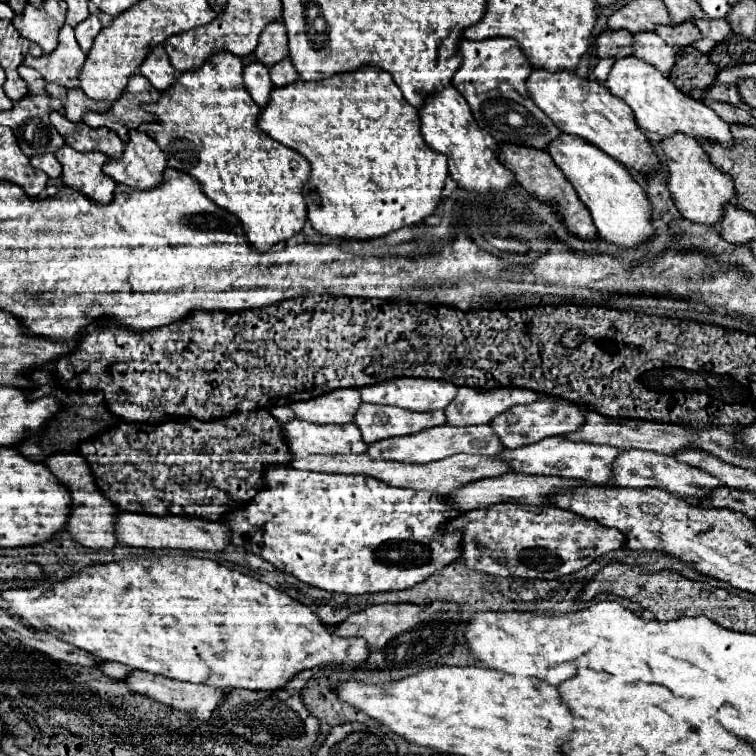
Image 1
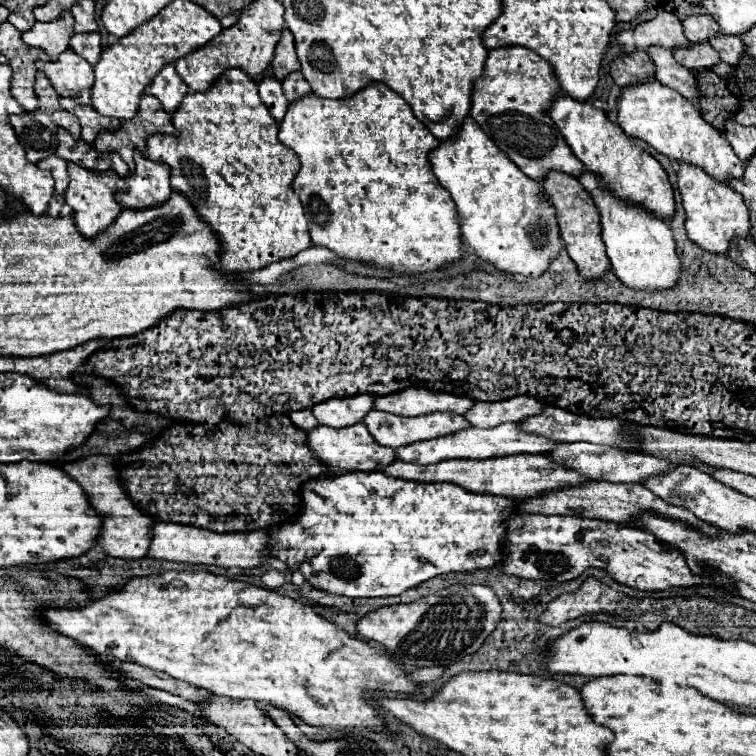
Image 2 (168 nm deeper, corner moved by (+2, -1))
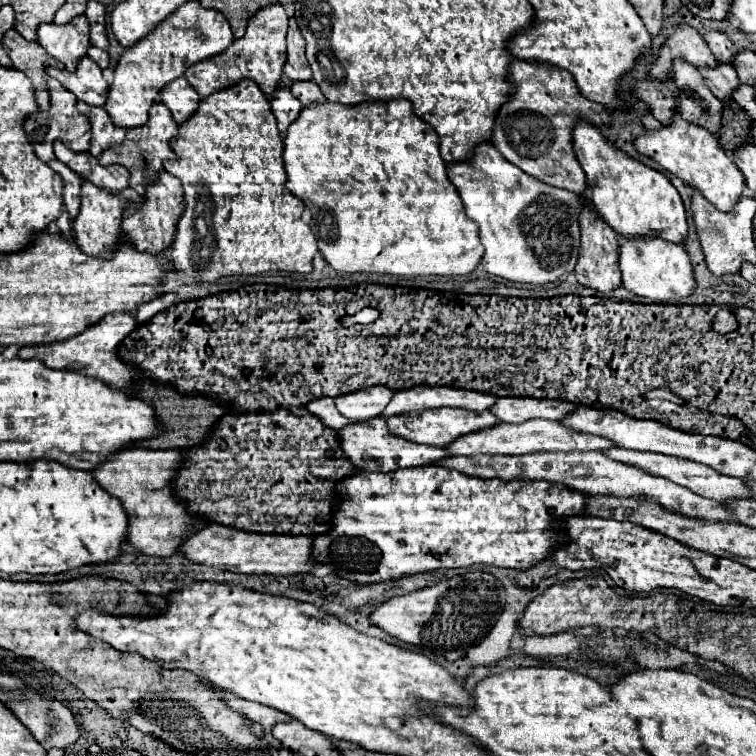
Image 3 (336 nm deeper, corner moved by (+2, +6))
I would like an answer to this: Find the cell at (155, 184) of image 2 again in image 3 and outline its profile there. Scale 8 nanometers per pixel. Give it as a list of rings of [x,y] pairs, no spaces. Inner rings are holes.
[[[162,171],[158,173],[158,179],[146,187],[146,199],[142,203],[128,205],[122,221],[122,231],[126,233],[128,243],[132,243],[136,249],[140,249],[142,253],[158,255],[172,245],[178,217],[182,217],[182,213],[184,213],[182,183],[174,175]]]

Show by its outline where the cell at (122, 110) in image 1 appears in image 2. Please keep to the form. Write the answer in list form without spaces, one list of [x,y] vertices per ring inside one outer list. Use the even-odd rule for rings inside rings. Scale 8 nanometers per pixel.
[[[144,94],[140,100],[138,116],[134,116],[134,120],[124,120],[118,132],[102,132],[94,146],[100,152],[118,152],[132,170],[132,152],[134,148],[140,148],[144,152],[146,136],[150,132],[174,134],[176,128],[170,122],[170,114],[162,108],[162,104],[158,104],[158,98]]]

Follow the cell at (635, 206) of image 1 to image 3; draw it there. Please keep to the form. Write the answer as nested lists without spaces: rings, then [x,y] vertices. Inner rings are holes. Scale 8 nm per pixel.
[[[622,239],[620,271],[622,271],[622,285],[628,291],[640,297],[656,299],[656,303],[688,297],[696,289],[694,271],[684,247],[662,239]]]

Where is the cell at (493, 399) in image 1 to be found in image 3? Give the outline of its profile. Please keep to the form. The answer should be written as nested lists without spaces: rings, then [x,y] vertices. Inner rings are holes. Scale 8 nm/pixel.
[[[502,397],[490,409],[500,421],[524,423],[528,419],[558,419],[568,417],[578,405],[554,399],[530,399],[530,397]]]

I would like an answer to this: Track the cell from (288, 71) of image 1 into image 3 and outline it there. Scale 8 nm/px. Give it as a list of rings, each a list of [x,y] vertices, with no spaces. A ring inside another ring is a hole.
[[[296,81],[296,83],[292,83],[290,91],[302,103],[302,107],[326,101],[326,97],[322,95],[322,91],[318,89],[318,85],[314,81]]]

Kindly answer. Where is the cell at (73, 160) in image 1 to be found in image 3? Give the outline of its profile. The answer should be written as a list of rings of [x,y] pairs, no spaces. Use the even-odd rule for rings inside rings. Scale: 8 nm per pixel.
[[[82,181],[82,207],[80,207],[80,215],[74,221],[74,243],[92,257],[110,257],[122,237],[122,213],[126,209],[128,203],[138,203],[138,199],[142,199],[132,187],[124,189],[118,195],[112,195],[96,185],[92,185],[90,181]]]

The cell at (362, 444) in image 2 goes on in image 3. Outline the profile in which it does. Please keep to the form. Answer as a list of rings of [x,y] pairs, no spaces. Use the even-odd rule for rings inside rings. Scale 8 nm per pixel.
[[[374,417],[356,425],[346,425],[340,433],[342,451],[346,457],[360,469],[360,471],[382,471],[390,473],[394,469],[404,467],[422,467],[422,465],[436,465],[438,461],[450,457],[450,453],[444,447],[432,447],[432,445],[418,445],[412,441],[406,441],[394,433],[390,433],[384,417]]]

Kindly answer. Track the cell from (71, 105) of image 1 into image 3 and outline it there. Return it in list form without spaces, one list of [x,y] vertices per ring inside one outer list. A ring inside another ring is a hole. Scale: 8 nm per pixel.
[[[78,101],[78,111],[82,115],[86,115],[92,123],[92,145],[90,145],[90,153],[94,157],[100,157],[106,149],[110,149],[110,145],[120,145],[126,137],[126,129],[116,127],[110,121],[110,115],[106,113],[104,107],[90,107],[82,101]]]

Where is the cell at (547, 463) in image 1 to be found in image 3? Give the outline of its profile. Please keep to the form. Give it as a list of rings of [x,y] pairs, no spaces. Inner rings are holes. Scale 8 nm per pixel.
[[[614,447],[610,451],[604,451],[606,455],[614,457],[616,461],[622,461],[626,465],[634,465],[638,469],[646,469],[650,473],[654,473],[656,477],[664,477],[676,485],[682,485],[686,489],[690,489],[692,493],[698,493],[702,497],[714,499],[714,501],[726,501],[726,499],[754,499],[748,485],[742,479],[736,477],[726,477],[706,465],[694,463],[694,461],[686,461],[682,457],[670,457],[670,455],[660,455],[660,453],[646,453],[646,451],[632,451],[632,449],[624,449],[624,447]]]

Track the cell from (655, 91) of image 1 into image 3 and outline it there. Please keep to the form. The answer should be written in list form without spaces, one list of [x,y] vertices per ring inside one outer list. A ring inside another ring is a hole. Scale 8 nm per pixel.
[[[680,113],[674,115],[672,125],[662,127],[654,133],[644,133],[634,141],[640,155],[652,157],[664,171],[670,171],[678,179],[682,179],[686,185],[698,189],[716,209],[730,211],[742,197],[744,189],[744,177],[736,169],[732,157],[720,147],[718,137],[708,133],[706,129],[692,125],[680,117]]]

